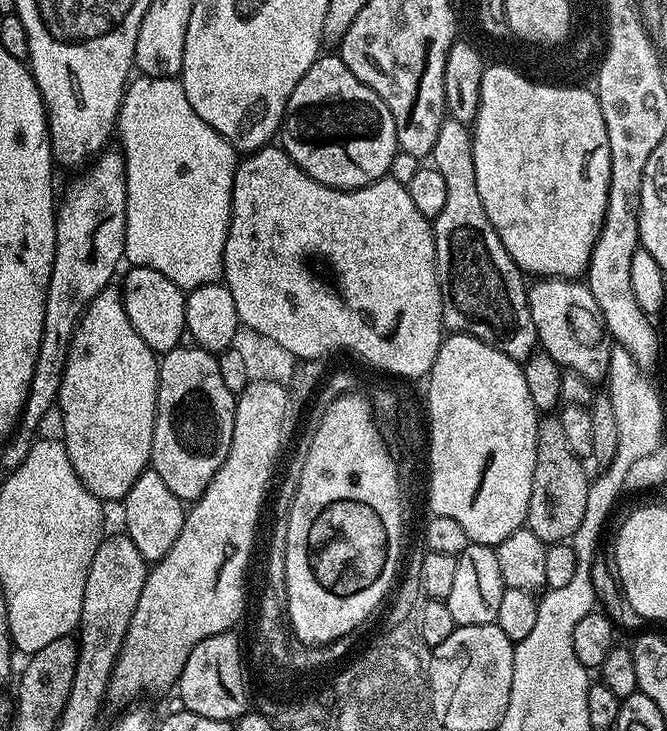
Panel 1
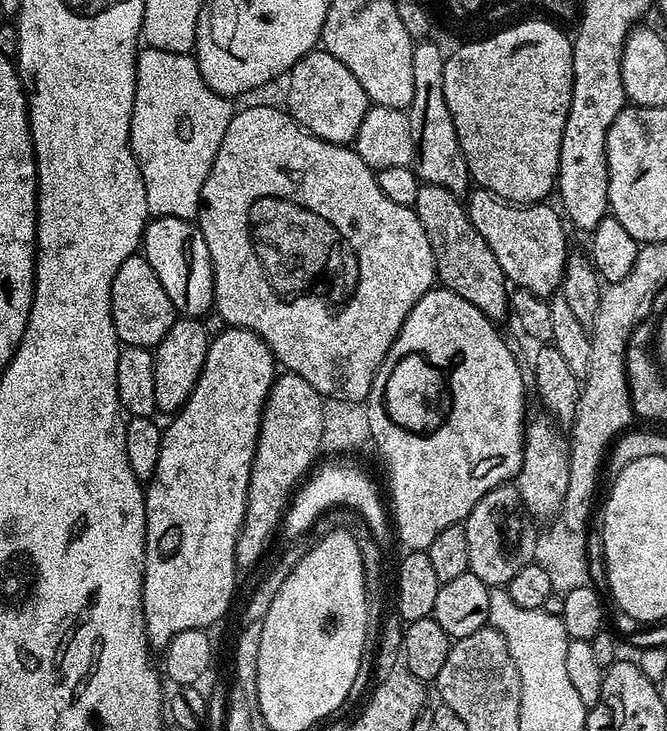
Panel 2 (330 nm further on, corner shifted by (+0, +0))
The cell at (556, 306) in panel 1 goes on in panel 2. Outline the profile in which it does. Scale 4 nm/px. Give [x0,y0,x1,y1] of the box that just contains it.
[466,186,570,298]

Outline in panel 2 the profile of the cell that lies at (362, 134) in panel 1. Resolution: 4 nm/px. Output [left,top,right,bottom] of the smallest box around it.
[287,50,370,146]

